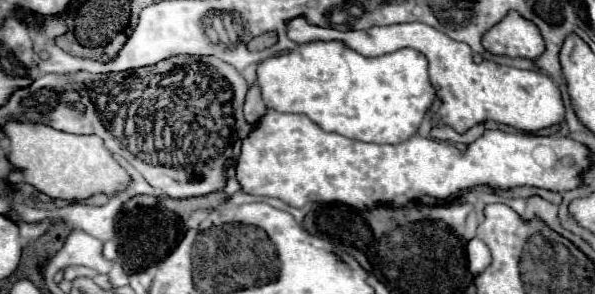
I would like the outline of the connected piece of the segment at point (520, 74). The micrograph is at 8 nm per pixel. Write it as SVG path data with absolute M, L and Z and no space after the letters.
M295 16L287 20L285 26L287 26L287 36L297 44L305 44L313 40L341 40L363 56L381 56L381 54L395 52L399 48L413 48L423 52L425 58L429 60L429 76L437 88L437 98L441 98L439 116L445 126L451 126L459 134L487 120L499 124L511 124L513 128L523 132L536 133L541 128L561 124L565 118L561 92L551 78L537 72L503 66L497 64L495 60L483 60L481 64L475 64L471 58L471 50L465 42L455 42L449 36L421 22L339 32L335 28L315 26L305 16Z

